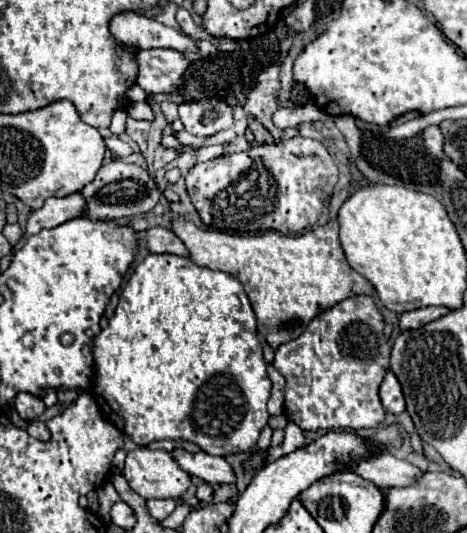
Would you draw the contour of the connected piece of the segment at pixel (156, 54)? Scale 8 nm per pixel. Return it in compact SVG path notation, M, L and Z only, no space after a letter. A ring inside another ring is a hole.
M142 49L136 53L136 83L146 93L172 93L180 89L188 59L176 49Z

